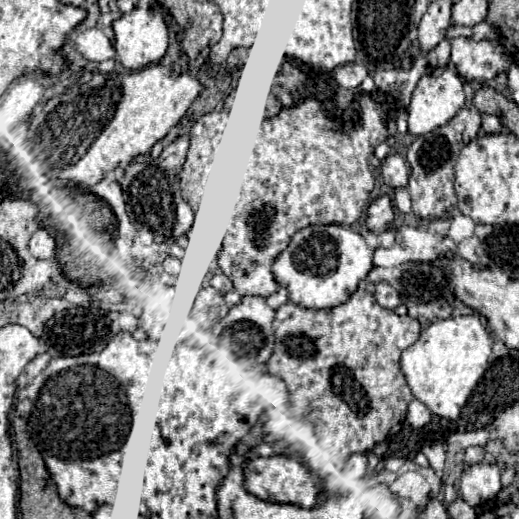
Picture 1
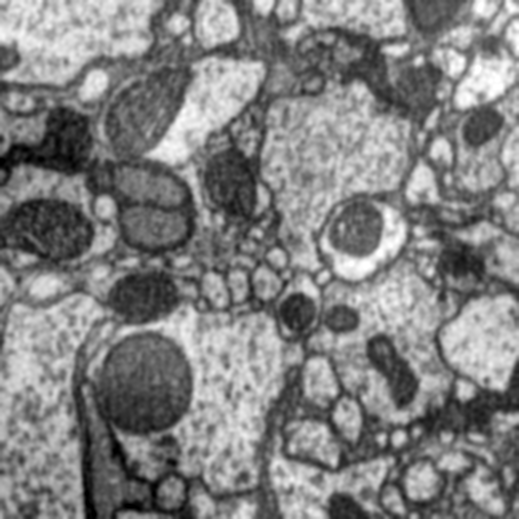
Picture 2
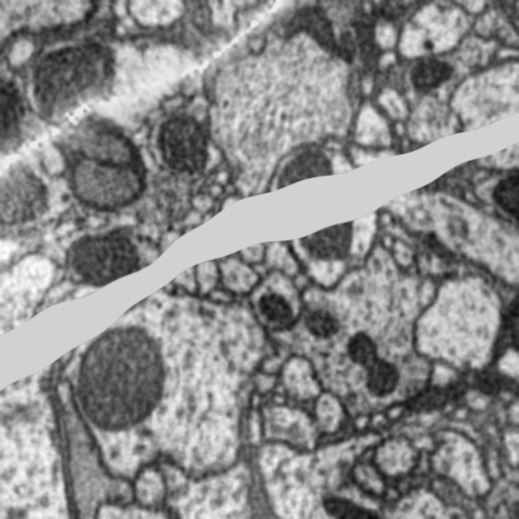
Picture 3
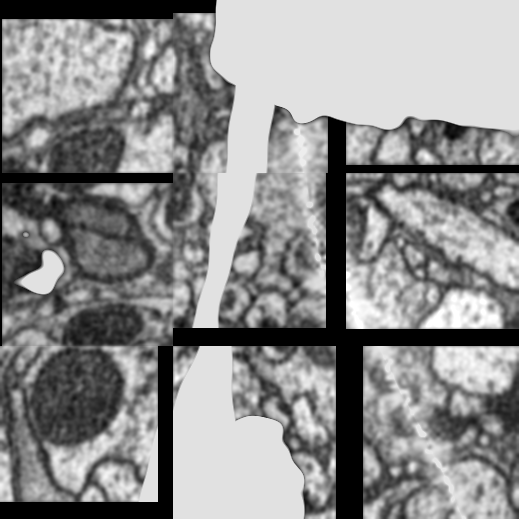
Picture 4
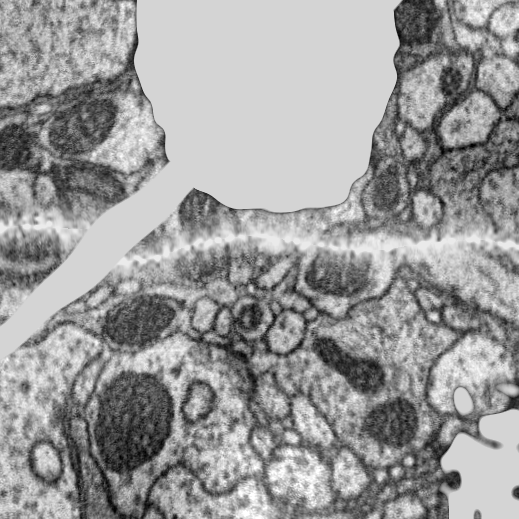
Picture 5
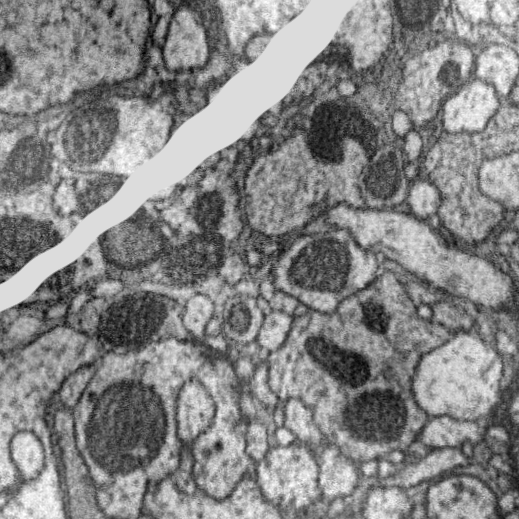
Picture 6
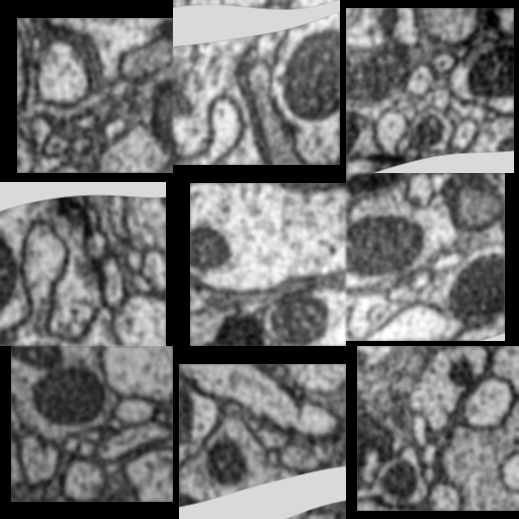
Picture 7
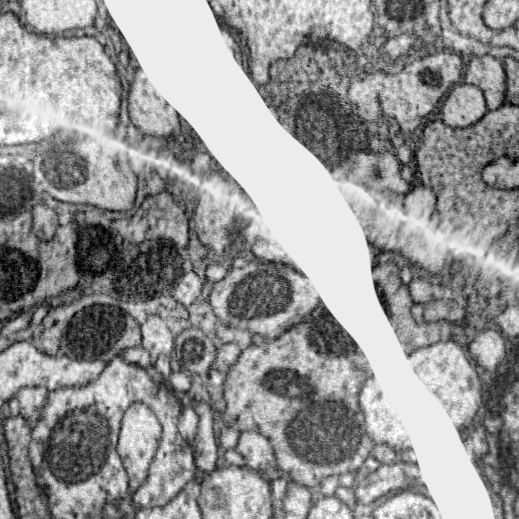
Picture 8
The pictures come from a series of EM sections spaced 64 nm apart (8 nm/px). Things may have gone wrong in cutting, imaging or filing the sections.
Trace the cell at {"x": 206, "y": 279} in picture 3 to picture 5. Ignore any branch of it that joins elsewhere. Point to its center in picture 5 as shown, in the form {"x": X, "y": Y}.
{"x": 223, "y": 324}

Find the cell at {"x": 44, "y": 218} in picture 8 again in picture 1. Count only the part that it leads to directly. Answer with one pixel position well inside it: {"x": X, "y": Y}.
{"x": 42, "y": 246}

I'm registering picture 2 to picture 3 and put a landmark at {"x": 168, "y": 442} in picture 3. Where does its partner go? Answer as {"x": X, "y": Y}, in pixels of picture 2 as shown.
{"x": 189, "y": 452}

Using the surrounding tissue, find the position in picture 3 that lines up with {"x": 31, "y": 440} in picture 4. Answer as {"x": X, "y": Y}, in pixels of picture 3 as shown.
{"x": 78, "y": 430}

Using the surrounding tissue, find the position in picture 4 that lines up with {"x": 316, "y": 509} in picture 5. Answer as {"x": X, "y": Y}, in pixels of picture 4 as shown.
{"x": 315, "y": 510}

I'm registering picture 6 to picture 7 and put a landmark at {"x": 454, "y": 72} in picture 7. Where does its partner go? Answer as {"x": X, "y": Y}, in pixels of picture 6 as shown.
{"x": 269, "y": 263}

